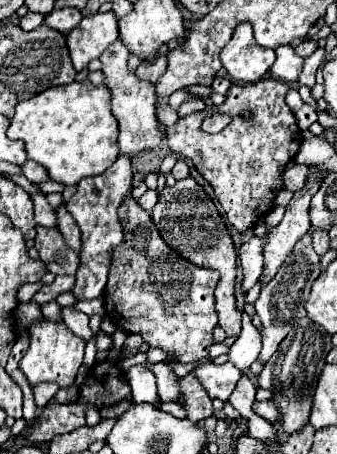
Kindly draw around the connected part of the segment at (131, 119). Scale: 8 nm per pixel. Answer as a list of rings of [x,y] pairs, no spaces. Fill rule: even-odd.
[[[117,39],[113,45],[109,45],[103,55],[99,57],[103,63],[103,73],[105,73],[105,85],[113,93],[113,115],[119,121],[119,153],[121,155],[137,155],[143,149],[157,147],[161,143],[161,133],[157,129],[157,117],[155,117],[155,85],[149,81],[137,79],[129,69],[127,69],[127,59],[129,51]]]

